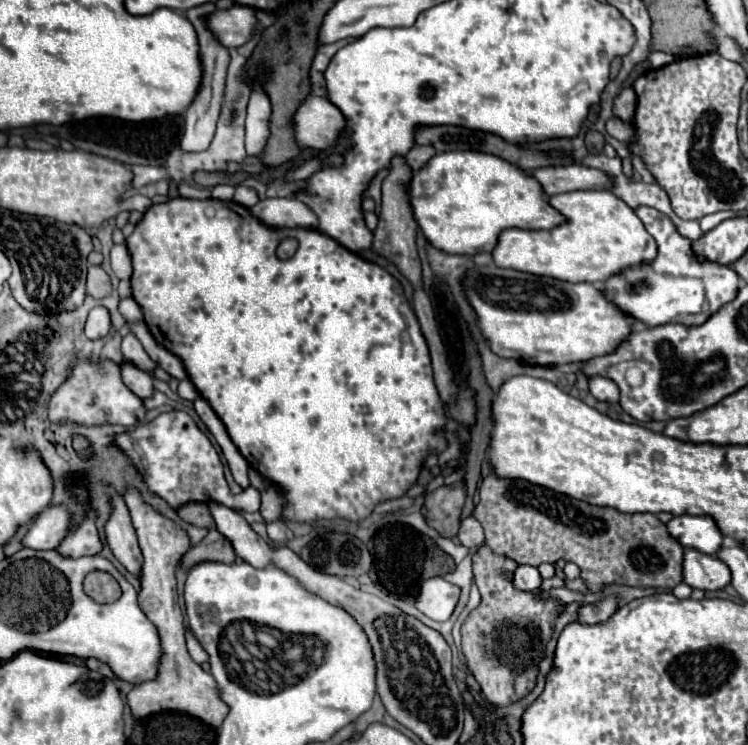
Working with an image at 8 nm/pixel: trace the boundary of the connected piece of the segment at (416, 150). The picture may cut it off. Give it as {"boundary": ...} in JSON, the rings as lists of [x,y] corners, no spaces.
{"boundary":[[[415,145],[409,153],[407,153],[407,163],[411,165],[413,171],[419,171],[423,165],[427,165],[427,161],[435,155],[435,149],[431,149],[429,145]]]}

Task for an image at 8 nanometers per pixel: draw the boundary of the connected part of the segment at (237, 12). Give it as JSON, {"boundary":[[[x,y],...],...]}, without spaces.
{"boundary":[[[233,5],[227,11],[215,11],[213,15],[209,15],[207,23],[225,47],[241,47],[253,37],[257,17],[255,9],[251,7]]]}

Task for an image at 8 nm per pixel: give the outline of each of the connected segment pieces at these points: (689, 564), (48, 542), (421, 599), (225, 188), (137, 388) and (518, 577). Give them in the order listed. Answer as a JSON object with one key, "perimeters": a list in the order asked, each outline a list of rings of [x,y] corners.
{"perimeters":[[[[685,549],[683,581],[693,589],[717,591],[729,585],[731,571],[723,561],[719,561],[713,555],[699,553],[697,549]]],[[[65,505],[47,507],[29,527],[23,545],[29,549],[55,549],[59,541],[67,535],[69,525],[73,523],[73,513]]],[[[441,577],[427,579],[419,585],[415,607],[433,621],[447,621],[459,599],[459,587],[447,583]]],[[[217,185],[217,187],[213,187],[213,191],[211,191],[211,197],[213,199],[221,199],[221,201],[231,201],[233,199],[233,187],[229,187],[229,185]]],[[[121,363],[121,377],[123,383],[141,399],[153,395],[153,377],[147,371],[141,371],[133,363]]],[[[519,565],[519,567],[515,569],[513,585],[515,585],[517,589],[523,589],[523,591],[539,591],[539,587],[541,587],[541,575],[539,575],[537,567]]]]}

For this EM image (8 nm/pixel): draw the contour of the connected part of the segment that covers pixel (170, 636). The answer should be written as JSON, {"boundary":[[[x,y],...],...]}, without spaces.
{"boundary":[[[127,489],[125,491],[125,503],[131,511],[133,527],[139,537],[139,547],[143,553],[143,569],[141,569],[141,591],[139,591],[139,607],[141,611],[157,625],[161,635],[161,667],[159,675],[153,681],[141,683],[133,687],[127,693],[127,703],[131,707],[131,715],[135,721],[145,719],[147,715],[159,713],[159,711],[179,711],[187,713],[191,717],[197,717],[211,727],[219,729],[223,719],[227,717],[229,709],[227,703],[219,697],[219,687],[215,685],[215,679],[211,673],[203,671],[187,653],[185,647],[185,625],[183,625],[183,613],[177,603],[177,585],[175,585],[175,569],[185,551],[191,547],[191,539],[187,531],[171,521],[169,517],[155,511],[149,503],[141,499],[139,489]]]}

